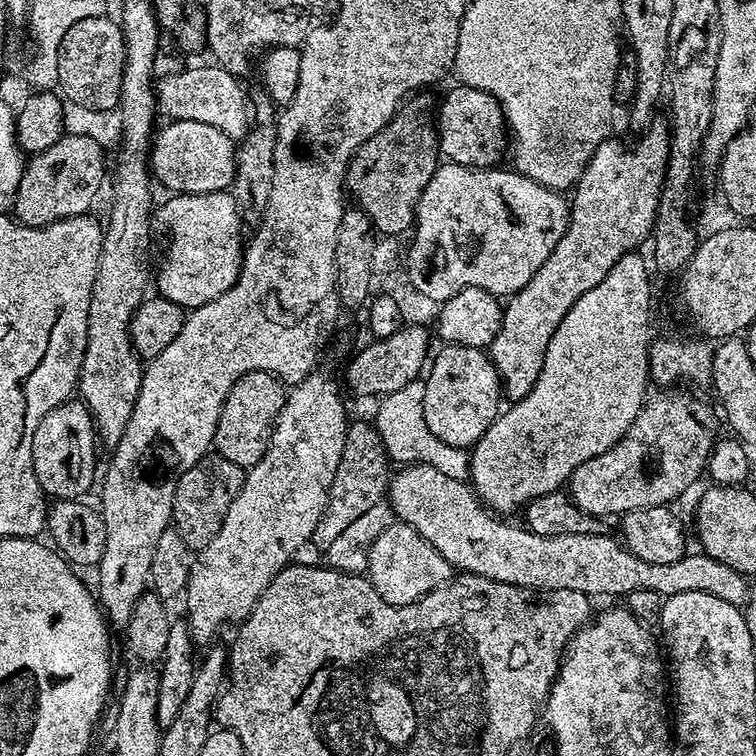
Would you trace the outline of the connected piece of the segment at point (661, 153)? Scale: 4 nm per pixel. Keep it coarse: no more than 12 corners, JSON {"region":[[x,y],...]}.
{"region":[[669,125],[594,150],[490,355],[526,398],[570,306],[656,226]]}

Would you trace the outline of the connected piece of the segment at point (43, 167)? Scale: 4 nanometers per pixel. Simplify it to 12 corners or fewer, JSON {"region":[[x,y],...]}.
{"region":[[61,136],[27,161],[15,219],[44,228],[91,213],[104,148]]}

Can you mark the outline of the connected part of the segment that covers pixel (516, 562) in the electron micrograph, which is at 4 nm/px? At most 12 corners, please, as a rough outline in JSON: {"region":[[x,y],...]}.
{"region":[[409,463],[395,519],[461,573],[546,592],[747,605],[709,556],[655,565],[603,531],[534,534]]}

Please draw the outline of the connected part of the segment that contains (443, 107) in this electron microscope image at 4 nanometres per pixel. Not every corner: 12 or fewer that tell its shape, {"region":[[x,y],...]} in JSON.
{"region":[[455,86],[438,104],[445,161],[494,168],[510,148],[502,106]]}

